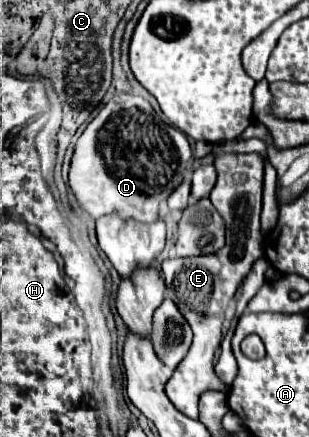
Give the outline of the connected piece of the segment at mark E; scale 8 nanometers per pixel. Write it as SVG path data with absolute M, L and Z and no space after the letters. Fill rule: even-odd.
M226 154L214 160L218 182L210 194L216 210L226 216L226 246L214 254L170 258L162 262L162 272L170 288L170 298L182 310L194 332L194 342L178 364L176 372L166 384L166 396L184 416L198 420L198 402L204 390L224 390L224 382L214 372L214 352L222 342L224 310L234 298L242 278L250 272L252 264L264 256L264 237L260 230L262 208L264 156L252 154Z

